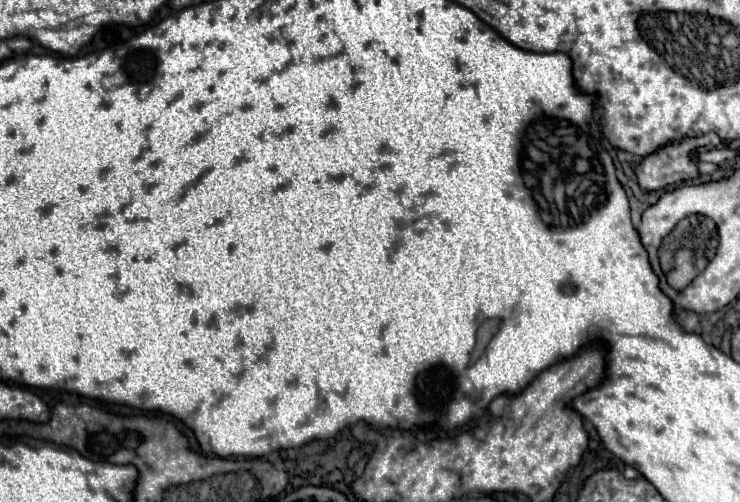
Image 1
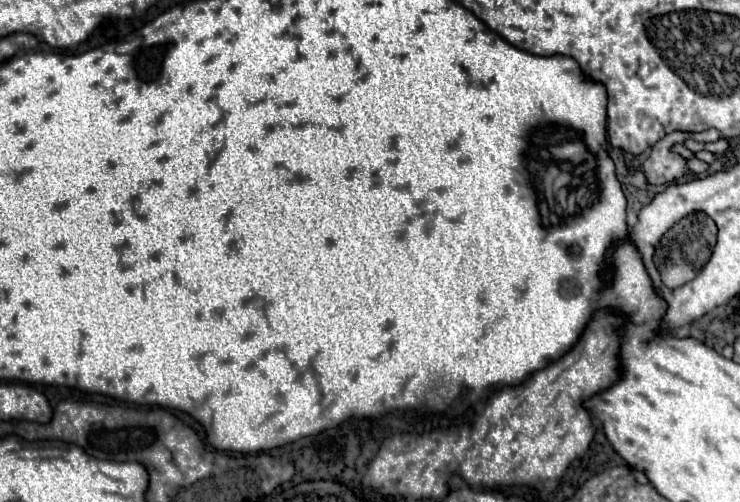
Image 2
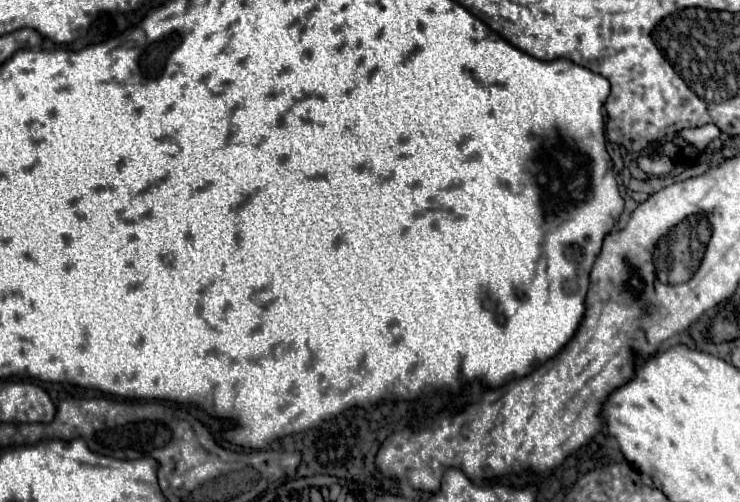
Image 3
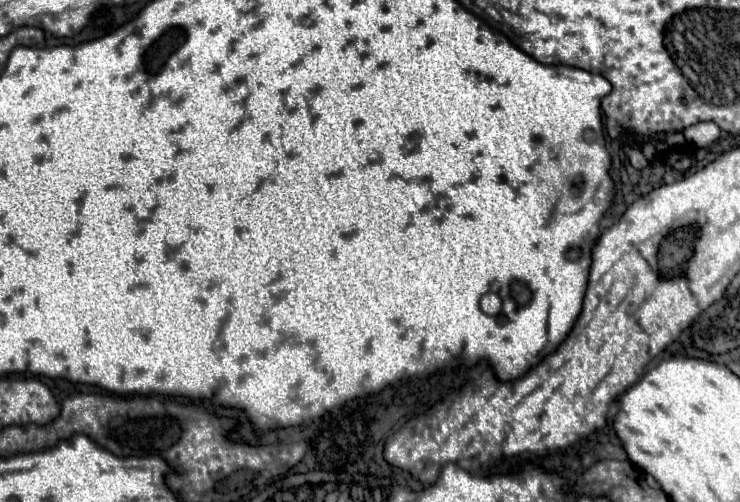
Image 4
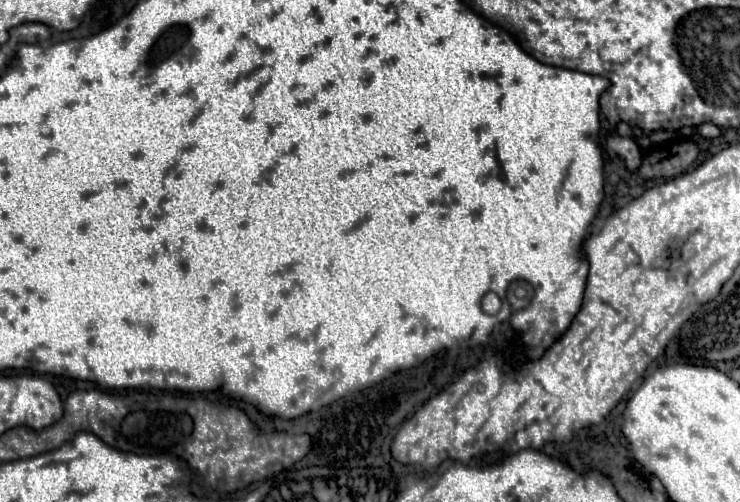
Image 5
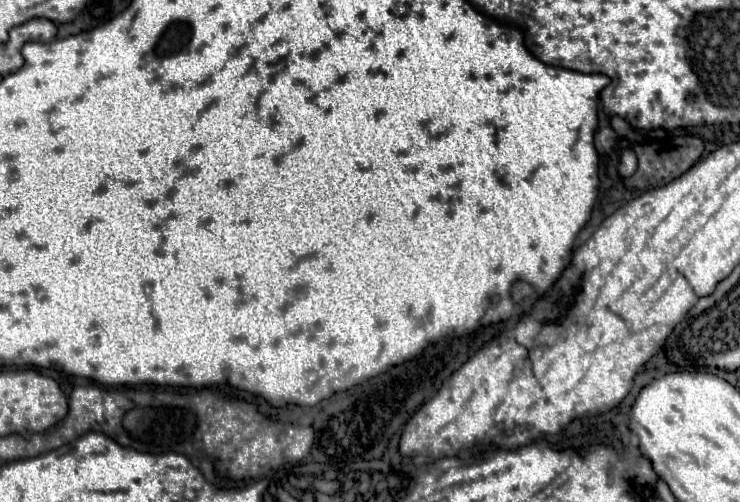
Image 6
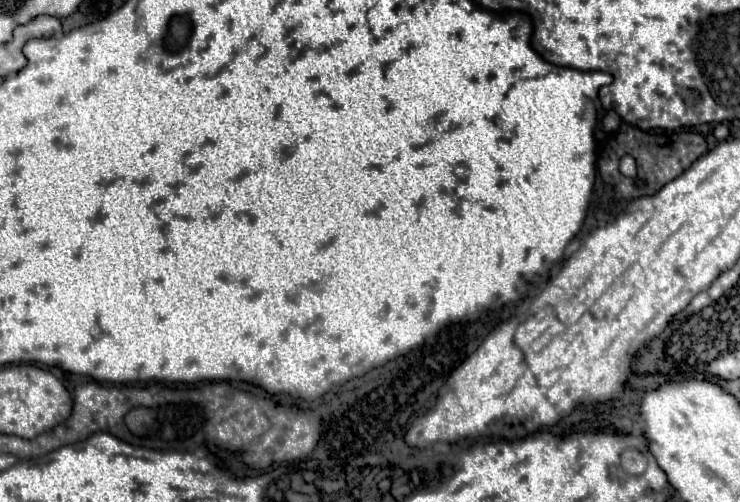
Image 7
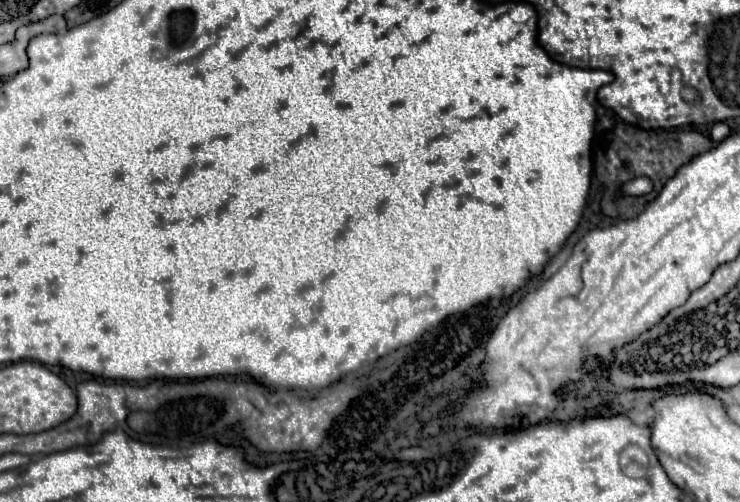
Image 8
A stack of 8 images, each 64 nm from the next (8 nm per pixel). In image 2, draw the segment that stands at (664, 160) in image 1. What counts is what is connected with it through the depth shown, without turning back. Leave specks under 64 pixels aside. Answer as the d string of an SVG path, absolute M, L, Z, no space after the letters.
M704 130L704 132L696 132L696 134L686 134L686 132L674 132L668 134L666 138L662 138L660 142L654 144L650 156L646 158L642 170L646 174L648 184L664 184L664 182L672 182L678 180L686 174L690 174L686 164L678 164L678 160L682 160L680 154L672 152L670 148L674 144L684 144L686 140L696 140L696 142L716 142L720 138L718 130Z

